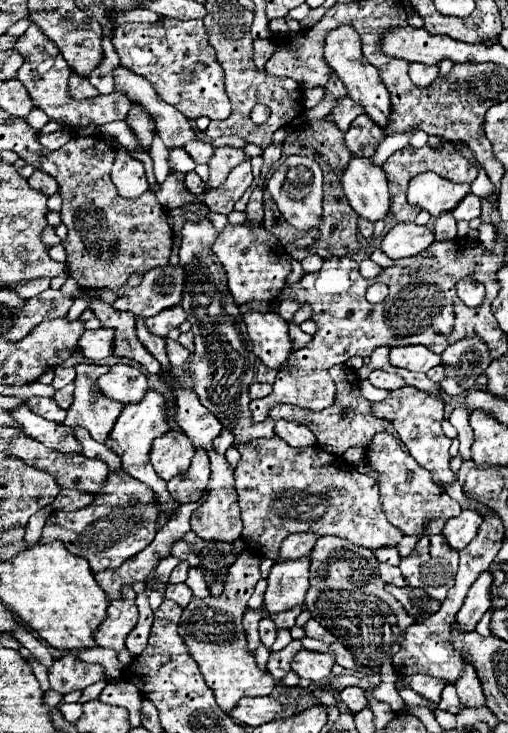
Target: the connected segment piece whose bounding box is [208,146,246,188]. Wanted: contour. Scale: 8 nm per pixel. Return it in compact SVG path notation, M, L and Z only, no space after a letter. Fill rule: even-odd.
M216 148L214 150L214 156L210 158L208 166L210 166L210 180L208 180L208 186L210 188L218 188L226 176L230 174L232 168L236 168L242 160L246 160L246 154L242 150L236 150L236 148Z

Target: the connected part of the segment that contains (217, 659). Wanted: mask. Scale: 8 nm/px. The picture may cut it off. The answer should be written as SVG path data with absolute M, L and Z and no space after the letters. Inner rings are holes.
M242 552L230 566L230 576L224 582L224 592L220 596L210 594L206 598L192 598L180 618L180 636L186 642L190 656L198 662L206 684L214 690L216 702L224 712L234 710L238 700L244 696L272 694L278 684L268 670L258 668L256 656L250 650L244 650L246 634L242 626L242 614L246 610L248 598L252 596L254 584L261 578L258 564L260 558L256 554Z

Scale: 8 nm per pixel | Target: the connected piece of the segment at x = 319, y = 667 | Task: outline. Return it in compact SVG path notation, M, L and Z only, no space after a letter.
M300 650L292 662L292 670L298 672L298 676L302 676L302 678L310 678L314 682L320 682L326 676L330 676L330 670L334 664L336 662L334 662L332 654Z

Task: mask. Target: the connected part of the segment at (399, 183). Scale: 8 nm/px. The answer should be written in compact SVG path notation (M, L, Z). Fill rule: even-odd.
M442 142L442 146L438 150L430 148L430 146L422 146L422 148L412 148L412 146L406 146L398 152L394 152L384 164L382 164L382 170L386 172L386 178L388 178L388 188L390 188L390 214L398 220L398 222L414 222L420 208L418 206L410 206L406 202L406 188L408 188L408 182L410 178L414 178L416 174L420 172L436 172L438 176L450 180L450 182L458 182L458 184L472 184L476 174L478 174L478 168L472 166L466 158L462 158L456 150L454 150L454 144L452 142Z

